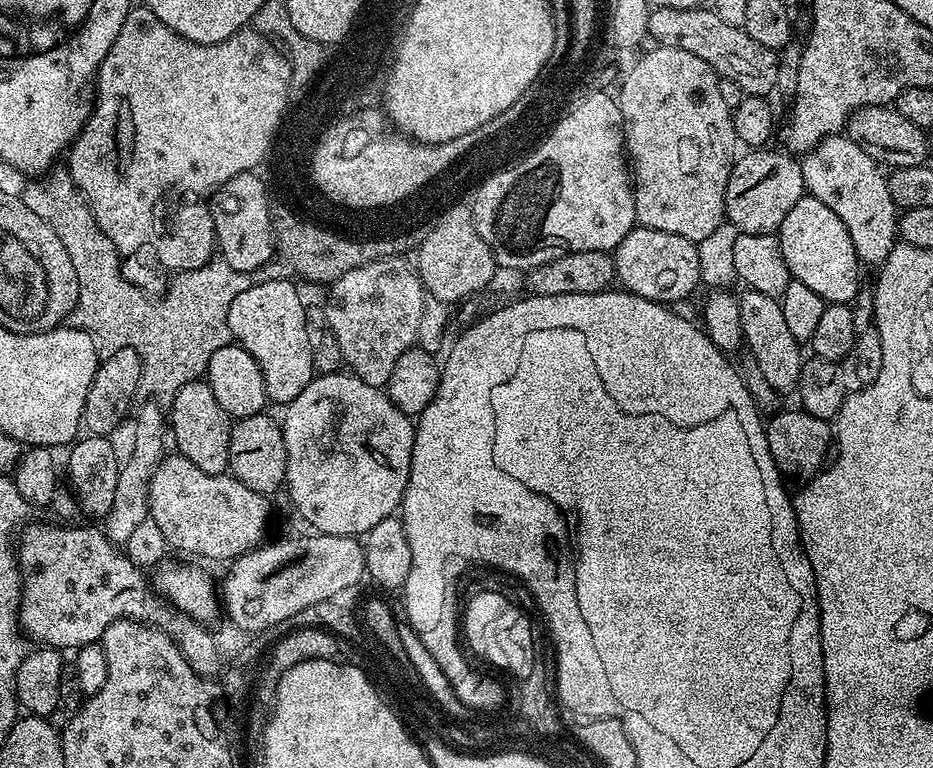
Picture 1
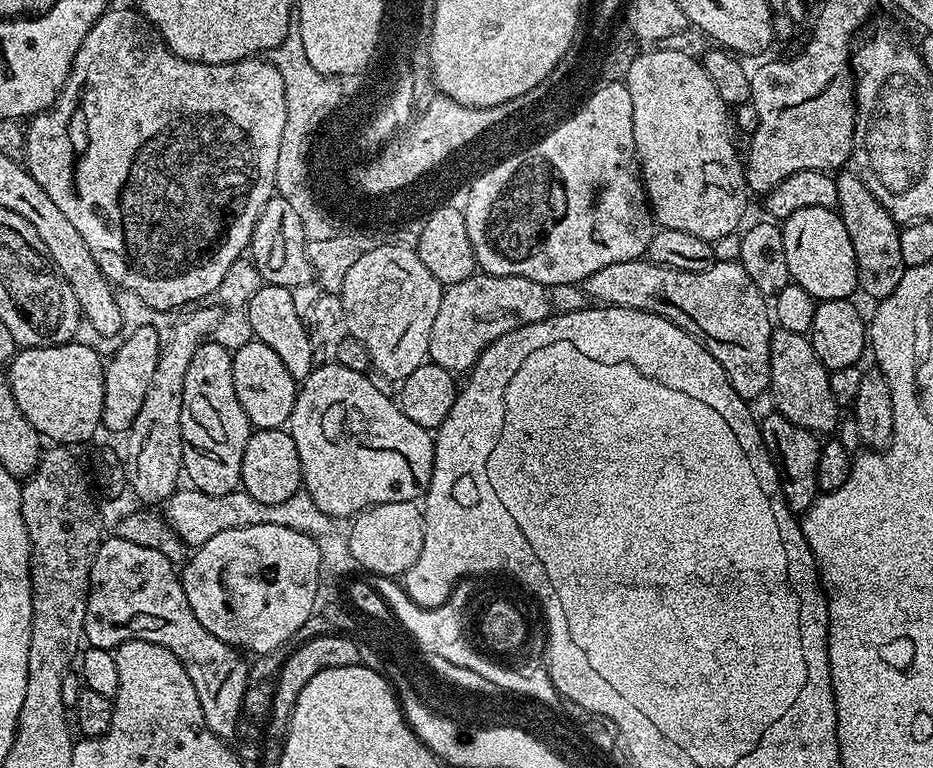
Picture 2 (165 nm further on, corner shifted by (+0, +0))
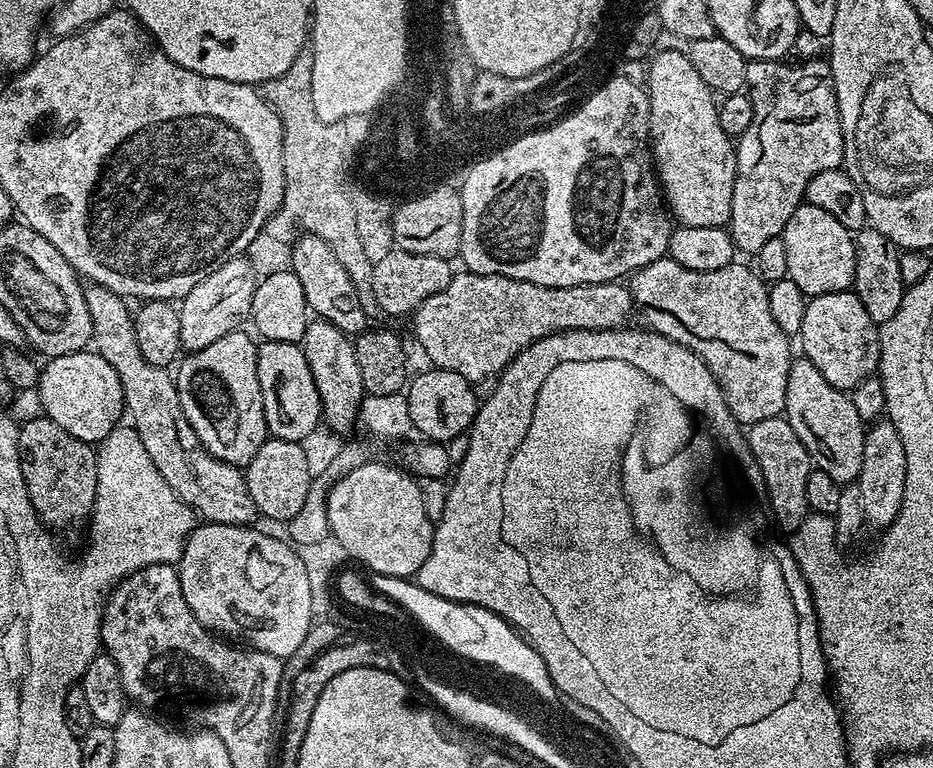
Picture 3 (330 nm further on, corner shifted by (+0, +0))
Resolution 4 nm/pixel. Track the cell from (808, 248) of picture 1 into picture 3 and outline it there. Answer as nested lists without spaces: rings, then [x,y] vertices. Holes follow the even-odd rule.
[[[807,202],[798,206],[798,210],[794,210],[794,214],[790,214],[790,222],[786,222],[784,227],[784,245],[786,246],[786,266],[788,267],[787,279],[794,282],[794,286],[798,286],[798,290],[802,290],[805,296],[811,298],[821,296],[822,294],[834,294],[835,292],[847,292],[856,283],[856,242],[853,233],[846,230],[846,226],[842,226],[842,222],[838,222],[838,218],[834,218],[834,214],[826,214],[826,210],[818,210],[818,206]]]

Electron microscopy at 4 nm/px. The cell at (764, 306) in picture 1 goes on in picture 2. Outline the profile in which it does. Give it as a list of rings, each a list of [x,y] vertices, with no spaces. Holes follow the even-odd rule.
[[[778,326],[771,329],[769,338],[769,382],[770,395],[776,403],[775,411],[786,417],[791,423],[796,423],[800,427],[815,434],[830,432],[832,434],[836,428],[836,419],[840,416],[841,405],[838,403],[835,394],[830,386],[830,372],[824,364],[814,354],[814,346],[808,336],[794,334],[794,330],[782,330]]]

